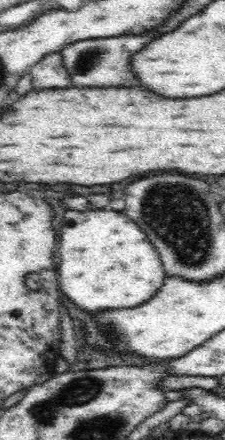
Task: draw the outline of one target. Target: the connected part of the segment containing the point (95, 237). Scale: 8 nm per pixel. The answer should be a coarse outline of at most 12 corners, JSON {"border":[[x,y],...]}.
{"border":[[64,212],[58,282],[86,312],[167,278],[124,212]]}

